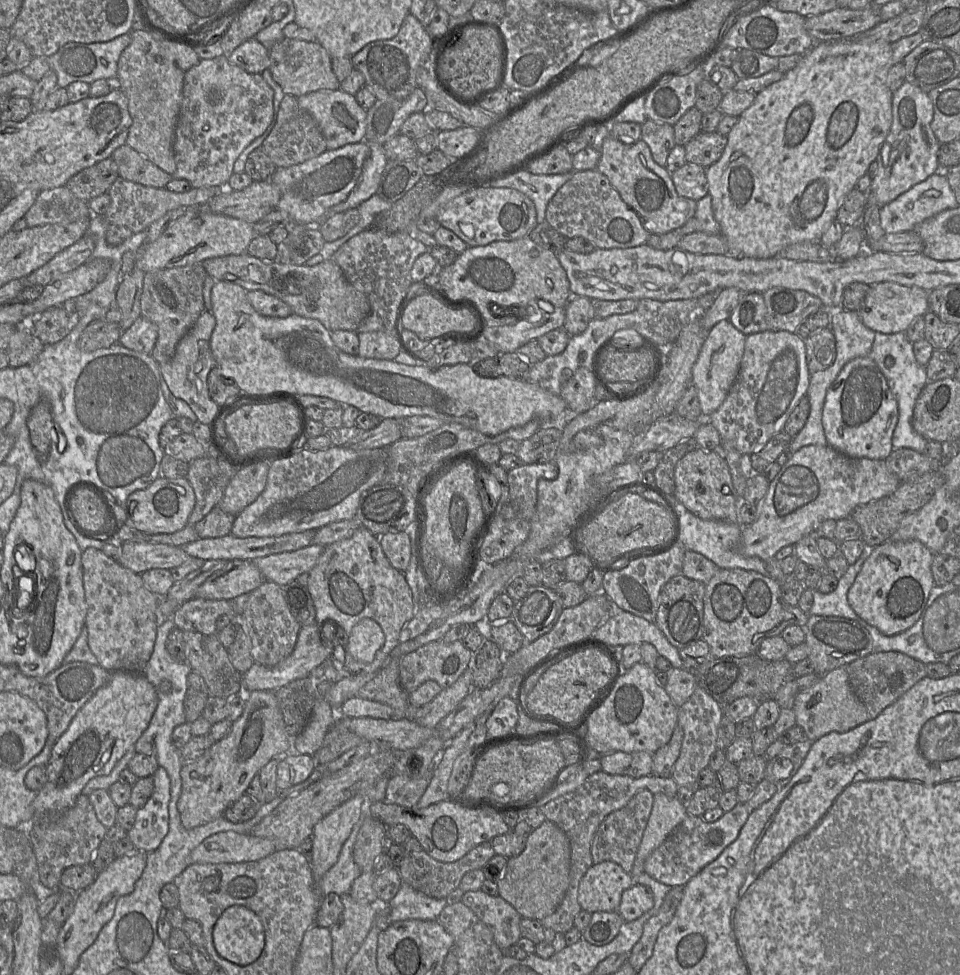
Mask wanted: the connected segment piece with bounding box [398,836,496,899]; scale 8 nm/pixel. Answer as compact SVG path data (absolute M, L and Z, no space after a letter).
M411 836L403 844L403 849L404 857L398 867L402 882L435 899L446 898L453 890L459 887L463 876L467 872L483 869L486 863L496 854L491 842L484 842L471 849L466 855L455 862L440 862L429 856L414 836Z

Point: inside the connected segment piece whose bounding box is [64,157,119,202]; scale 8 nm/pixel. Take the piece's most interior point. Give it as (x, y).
(95, 180)

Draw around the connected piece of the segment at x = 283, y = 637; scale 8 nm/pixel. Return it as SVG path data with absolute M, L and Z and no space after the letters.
M264 581L249 593L244 612L235 622L242 624L250 637L254 663L263 666L274 666L289 656L295 647L301 628L286 605L282 587L270 581Z

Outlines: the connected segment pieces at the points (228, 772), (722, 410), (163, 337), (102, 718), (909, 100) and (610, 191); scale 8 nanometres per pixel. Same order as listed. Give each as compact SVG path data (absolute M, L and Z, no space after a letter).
M255 690L251 692L245 692L245 707L241 716L233 722L231 731L228 733L226 737L222 740L215 742L201 757L193 760L184 762L181 769L181 779L182 779L182 791L177 802L177 809L180 814L180 819L182 825L186 829L192 829L197 826L206 824L208 822L213 821L214 819L224 815L226 809L231 806L234 802L236 802L241 796L246 793L247 788L249 787L254 776L260 772L260 770L275 756L279 754L283 754L287 752L287 755L299 755L295 746L293 745L293 739L287 734L285 730L285 724L283 722L282 714L279 710L276 697L273 691L265 691L265 690Z
M765 330L747 335L737 378L724 402L706 419L718 430L724 442L732 442L742 455L752 455L763 449L773 436L784 431L791 413L807 394L810 375L804 339L796 332Z
M201 263L145 273L140 299L141 316L153 322L158 328L158 337L151 355L159 364L172 359L181 338L205 311L203 284L207 275Z
M111 672L108 681L79 709L66 731L54 743L46 764L47 781L33 800L35 816L45 812L62 812L71 808L84 786L93 778L110 774L116 763L129 749L133 749L147 729L158 705L155 687L142 673Z
M905 81L893 93L891 129L876 158L878 169L868 191L869 200L872 203L883 207L912 186L940 172L938 152L942 144L931 129L933 115L933 105L928 93L911 83Z
M596 169L576 171L549 201L545 220L566 239L582 237L599 249L625 249L646 244L649 233L643 228L639 216L621 199L609 180Z

